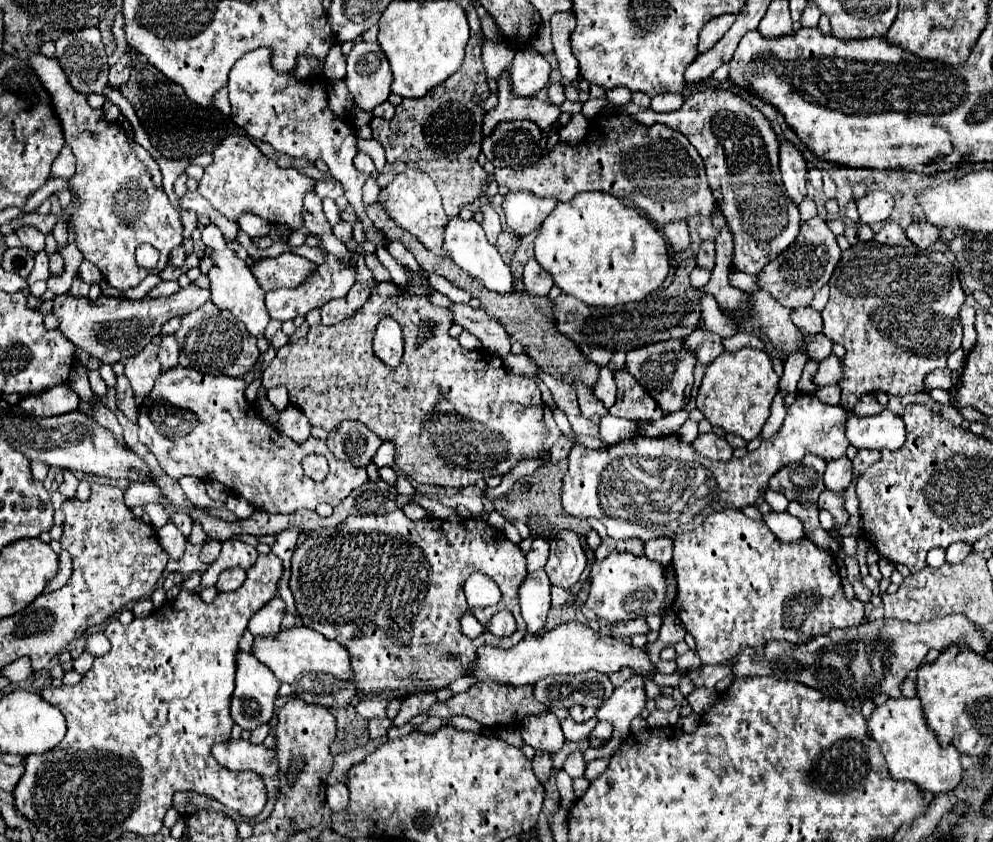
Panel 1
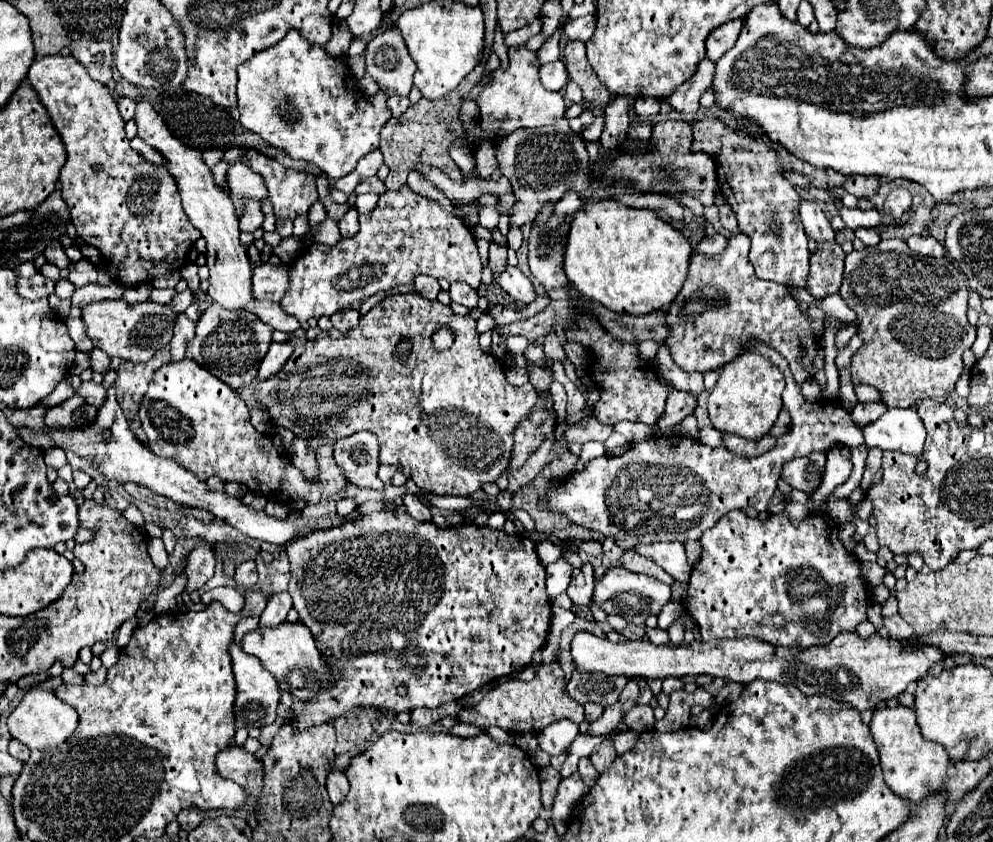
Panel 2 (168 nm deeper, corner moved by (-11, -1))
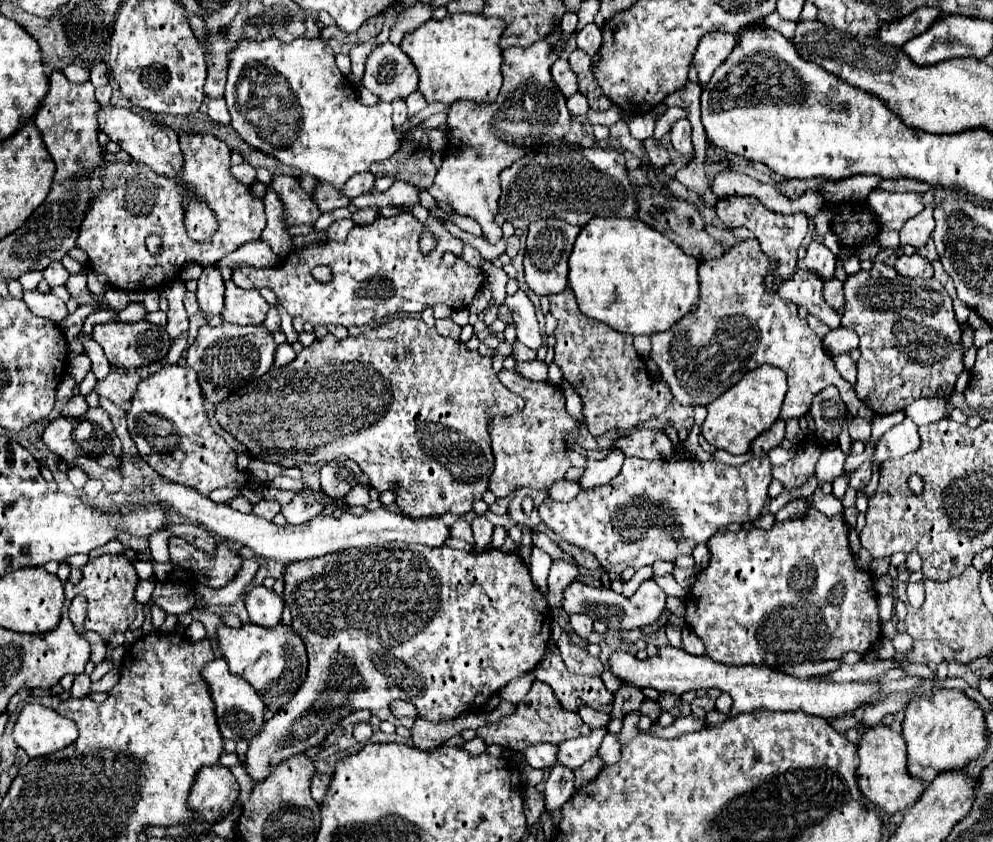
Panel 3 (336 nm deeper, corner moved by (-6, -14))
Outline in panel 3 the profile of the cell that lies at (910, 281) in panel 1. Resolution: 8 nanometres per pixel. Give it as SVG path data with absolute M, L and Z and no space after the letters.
M873 262L869 272L857 272L845 280L845 312L843 326L855 330L859 336L861 358L857 362L857 396L875 414L891 414L905 410L911 402L925 396L949 396L963 372L963 344L961 326L955 320L951 298L947 290L935 280L907 280L895 272L893 266Z

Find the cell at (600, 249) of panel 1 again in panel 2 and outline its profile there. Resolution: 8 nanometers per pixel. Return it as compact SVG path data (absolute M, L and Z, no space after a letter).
M600 199L576 211L564 247L564 271L570 285L584 297L616 313L642 315L666 309L676 299L688 275L690 255L686 237L652 211Z

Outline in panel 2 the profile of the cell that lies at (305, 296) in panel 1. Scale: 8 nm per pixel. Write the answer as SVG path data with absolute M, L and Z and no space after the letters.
M406 183L398 191L386 191L380 195L378 205L374 211L360 217L360 231L350 237L342 239L338 245L328 247L322 243L312 243L292 265L290 269L290 289L286 291L280 307L296 317L300 323L306 323L310 317L322 317L332 315L342 309L358 309L364 299L374 295L376 291L392 289L398 285L412 283L412 279L418 275L430 275L434 279L444 277L448 283L464 281L470 287L478 287L482 279L482 261L478 255L476 239L470 235L470 229L466 223L456 219L456 215L448 213L442 205L436 201L422 197L420 193L412 191Z

